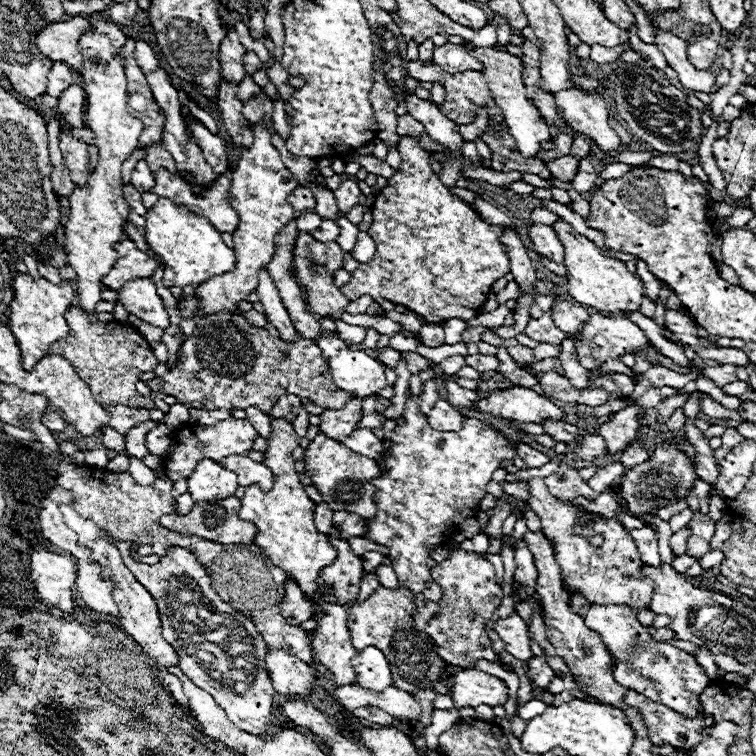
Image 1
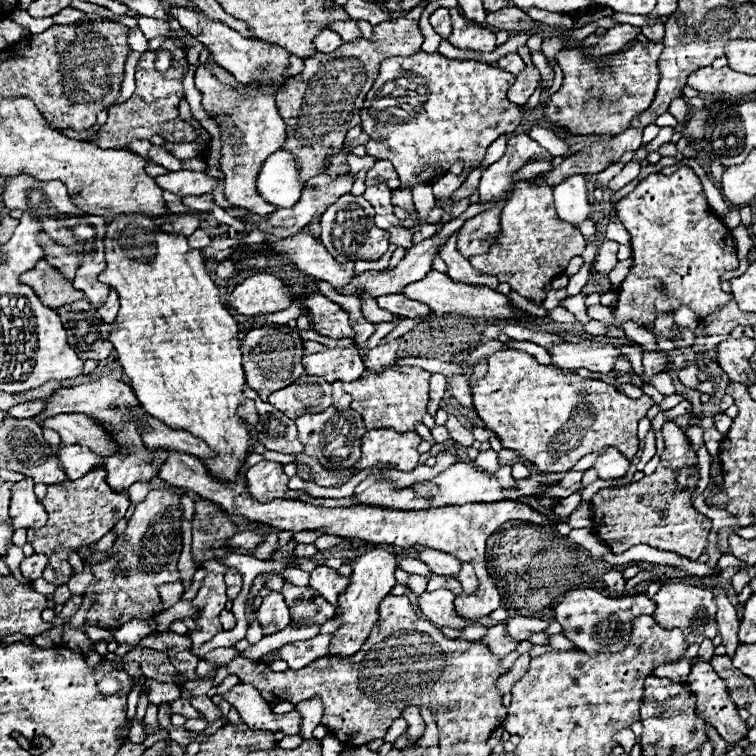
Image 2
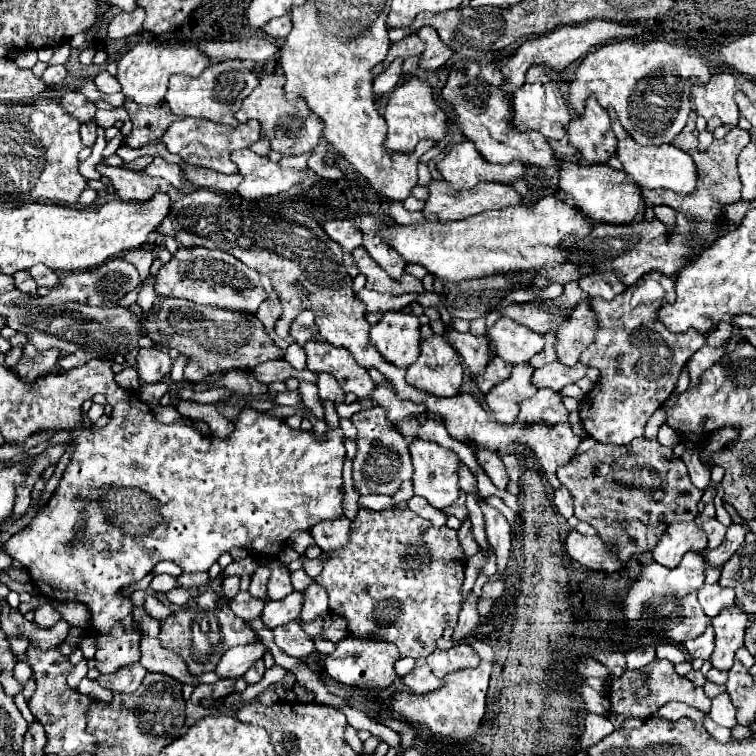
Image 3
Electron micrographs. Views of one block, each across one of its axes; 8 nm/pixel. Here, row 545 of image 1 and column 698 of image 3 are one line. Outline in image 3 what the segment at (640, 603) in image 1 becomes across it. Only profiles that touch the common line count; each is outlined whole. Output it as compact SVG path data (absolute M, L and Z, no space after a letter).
M686 552L678 568L664 568L658 562L644 566L642 574L630 588L624 606L626 618L638 626L638 630L650 630L658 636L670 638L674 644L682 644L694 636L700 636L710 618L702 612L696 594L704 584L704 560L698 552Z

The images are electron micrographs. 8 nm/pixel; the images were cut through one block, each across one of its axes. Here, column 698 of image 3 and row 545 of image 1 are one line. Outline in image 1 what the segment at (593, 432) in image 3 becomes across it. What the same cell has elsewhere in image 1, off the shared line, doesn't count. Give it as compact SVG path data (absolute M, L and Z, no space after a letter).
M330 534L332 546L338 550L338 558L320 572L320 584L330 586L334 596L324 596L324 600L336 600L340 604L354 602L358 596L358 582L362 576L362 558L354 556L348 540L340 540Z

